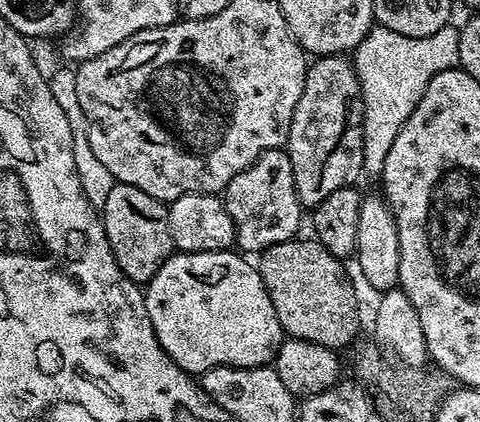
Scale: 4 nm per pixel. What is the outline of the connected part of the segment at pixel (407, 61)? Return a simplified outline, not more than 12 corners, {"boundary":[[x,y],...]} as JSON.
{"boundary":[[374,25],[352,52],[363,171],[377,177],[459,31]]}

